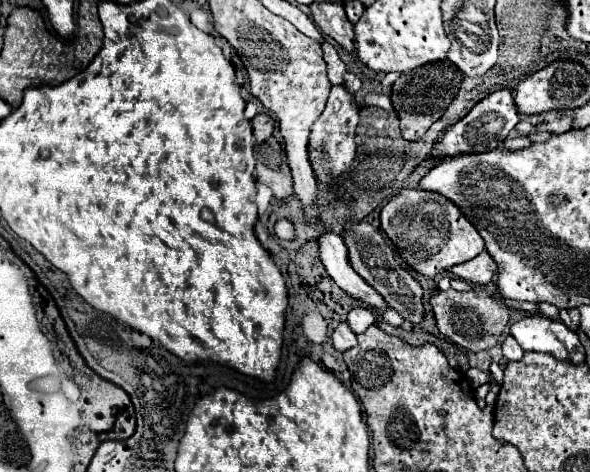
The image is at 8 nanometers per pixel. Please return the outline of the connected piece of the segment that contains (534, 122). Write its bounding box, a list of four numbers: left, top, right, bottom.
[515,112,573,134]

